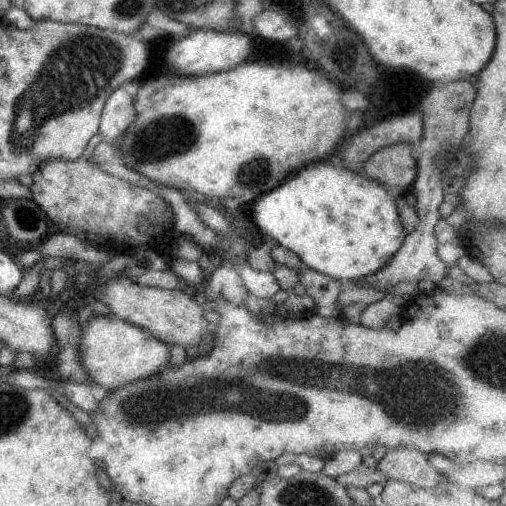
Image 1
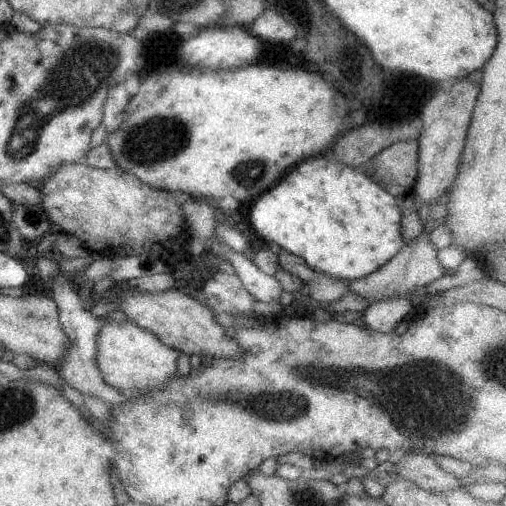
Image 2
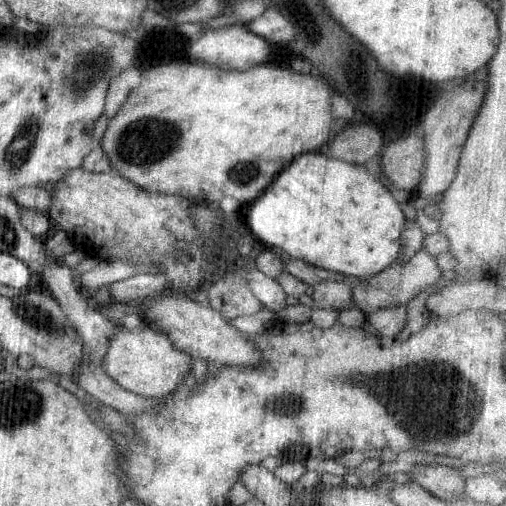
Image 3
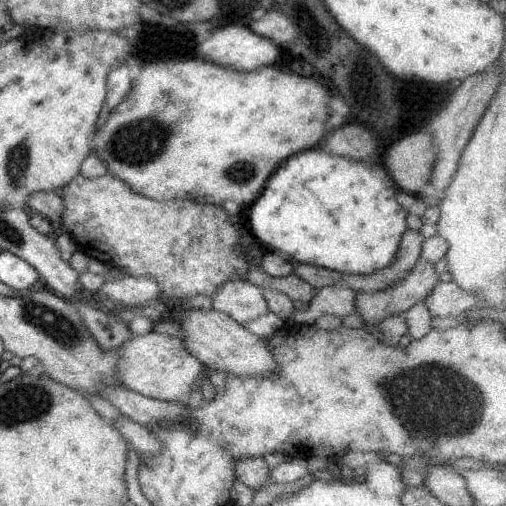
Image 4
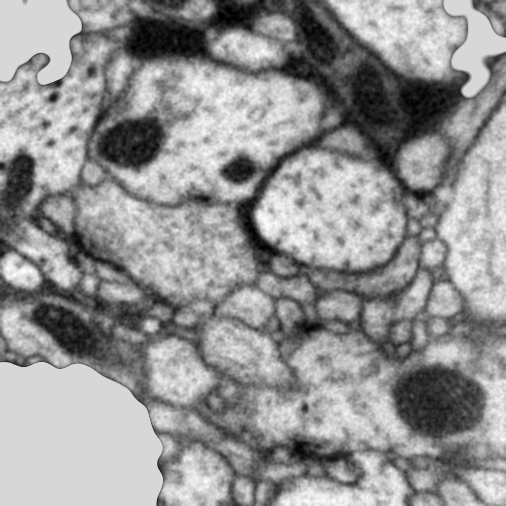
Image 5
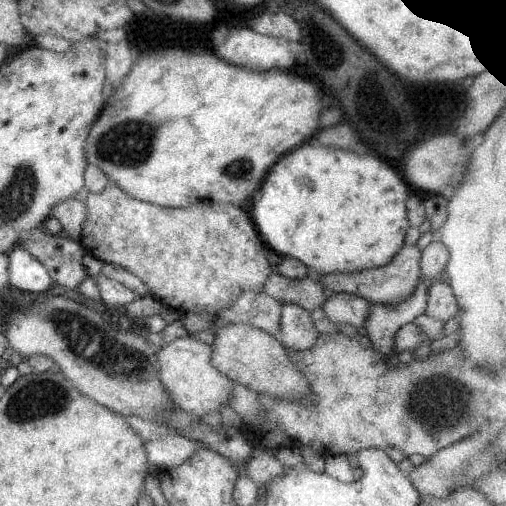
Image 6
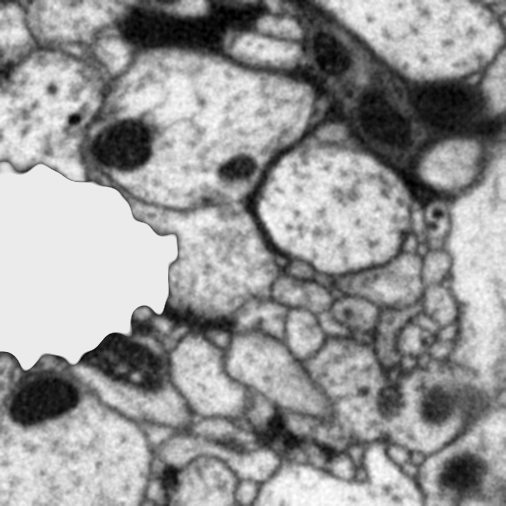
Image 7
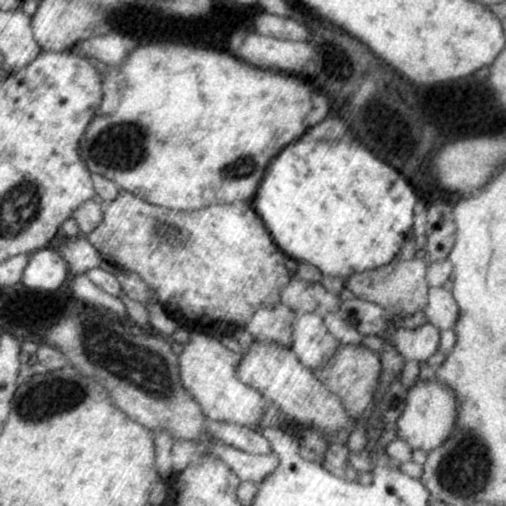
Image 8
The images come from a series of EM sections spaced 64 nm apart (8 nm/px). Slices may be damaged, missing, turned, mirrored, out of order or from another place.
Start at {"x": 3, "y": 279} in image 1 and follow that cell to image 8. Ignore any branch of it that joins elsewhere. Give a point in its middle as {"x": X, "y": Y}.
{"x": 46, "y": 271}

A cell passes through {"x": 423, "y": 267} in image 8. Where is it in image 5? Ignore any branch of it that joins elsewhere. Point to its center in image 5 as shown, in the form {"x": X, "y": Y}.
{"x": 394, "y": 277}

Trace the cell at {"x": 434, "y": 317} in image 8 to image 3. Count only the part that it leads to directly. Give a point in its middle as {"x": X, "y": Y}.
{"x": 453, "y": 299}

